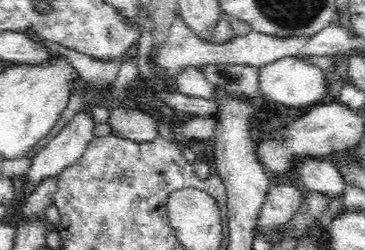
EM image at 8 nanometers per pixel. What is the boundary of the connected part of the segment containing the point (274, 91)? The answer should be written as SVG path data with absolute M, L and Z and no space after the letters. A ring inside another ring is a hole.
M286 56L272 63L262 66L258 76L260 94L269 102L282 106L295 106L297 109L306 108L307 104L313 106L323 100L327 88L325 71L316 65L309 64L297 57Z

